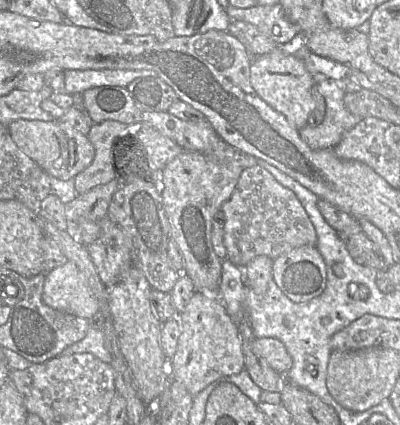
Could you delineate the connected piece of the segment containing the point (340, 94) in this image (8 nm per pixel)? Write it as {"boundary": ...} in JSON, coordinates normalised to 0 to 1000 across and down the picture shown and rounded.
{"boundary":[[[788,174],[785,195],[790,209],[813,231],[813,275],[793,299],[763,294],[748,306],[748,318],[783,353],[833,351],[860,315],[895,292],[905,278],[883,271],[865,254],[863,214],[848,202],[845,191],[823,186],[808,174]]]}

